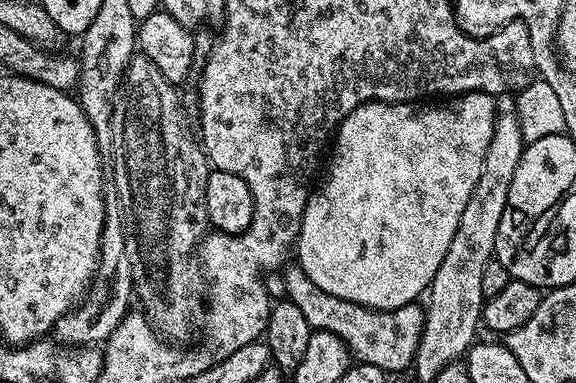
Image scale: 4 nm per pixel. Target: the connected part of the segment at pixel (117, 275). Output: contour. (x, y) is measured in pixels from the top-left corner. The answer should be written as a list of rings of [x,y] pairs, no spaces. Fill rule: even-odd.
[[[110,203],[106,206],[106,222],[102,228],[98,271],[94,274],[94,280],[84,300],[54,326],[53,336],[70,347],[101,346],[112,335],[119,322],[126,317],[133,297],[134,280],[130,274],[128,255],[124,251],[122,214],[117,204]]]

